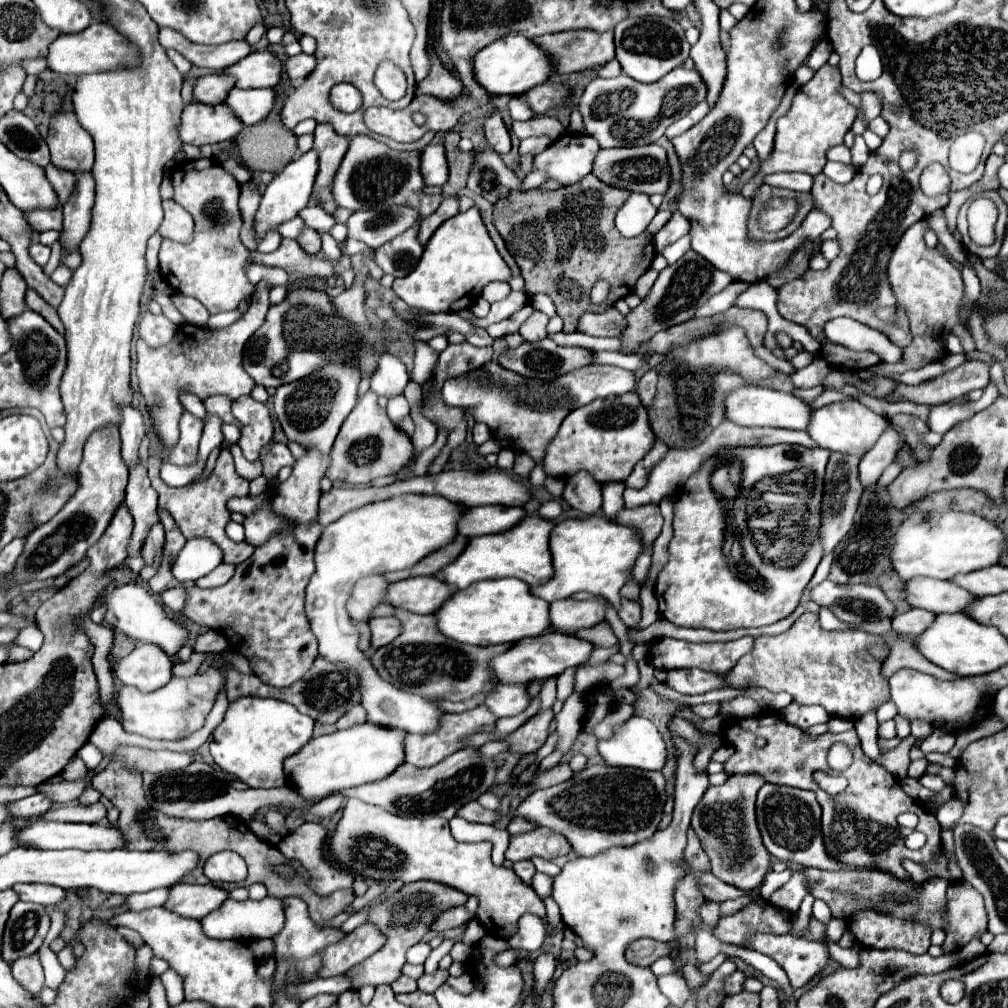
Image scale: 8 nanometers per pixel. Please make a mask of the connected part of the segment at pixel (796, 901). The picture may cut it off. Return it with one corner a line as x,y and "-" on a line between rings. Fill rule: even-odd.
794,869
792,873
792,879
780,887
778,891
774,891
770,897
768,897
768,903
770,905
776,905
778,909
784,909
788,913
798,913
798,907
802,903
806,895
806,881
804,881
804,875
802,871

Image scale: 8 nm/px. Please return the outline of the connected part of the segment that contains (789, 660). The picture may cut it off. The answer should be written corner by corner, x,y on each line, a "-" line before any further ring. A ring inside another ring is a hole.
804,613
796,619
796,623
786,633
776,635
776,637
758,637
754,643
754,651
744,655
740,663
726,677
720,677
720,675
714,675
702,669
676,669
676,671
668,671
666,685
670,685
672,689
684,695
698,695
698,693
706,693
712,689
736,687
736,685
738,687
764,687
774,693
786,691
800,705
822,705
832,717
858,719
866,711
880,707
882,703
890,699
888,683
880,675
882,663
876,661
868,653
868,647
874,643
884,643
884,639
874,637
864,631
822,631
822,627
818,625
818,615

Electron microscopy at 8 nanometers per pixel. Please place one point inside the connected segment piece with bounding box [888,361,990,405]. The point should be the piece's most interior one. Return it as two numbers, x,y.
955,384

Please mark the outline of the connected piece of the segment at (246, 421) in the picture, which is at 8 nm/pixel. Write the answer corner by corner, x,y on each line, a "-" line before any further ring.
244,395
232,403
232,413
242,423
238,445
248,461
256,461
260,457
260,449
272,439
272,419
268,407
250,395

